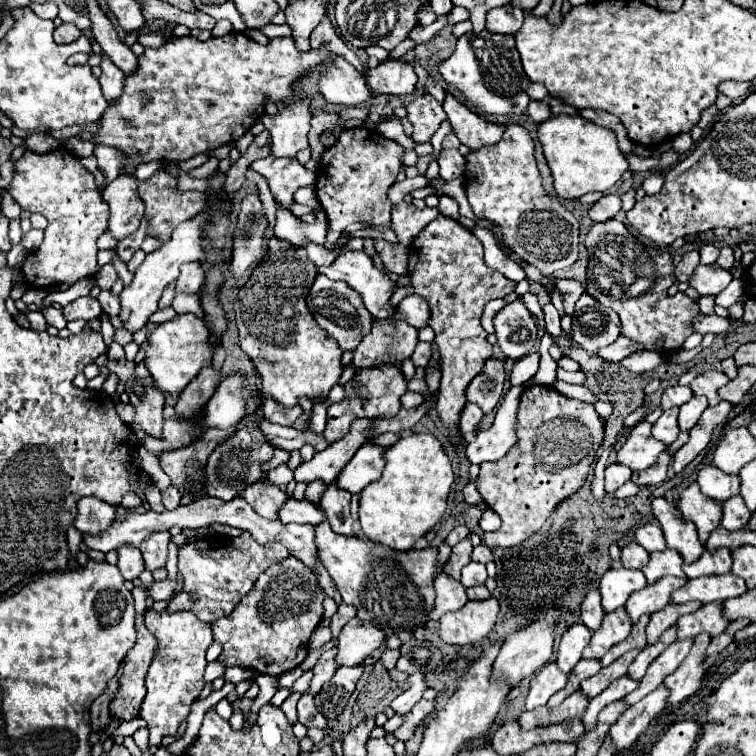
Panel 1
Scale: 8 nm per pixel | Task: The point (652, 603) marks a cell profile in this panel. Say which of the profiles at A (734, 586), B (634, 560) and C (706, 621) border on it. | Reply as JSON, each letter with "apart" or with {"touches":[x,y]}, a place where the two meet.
{"A":{"touches":[676,589]},"B":"apart","C":"apart"}

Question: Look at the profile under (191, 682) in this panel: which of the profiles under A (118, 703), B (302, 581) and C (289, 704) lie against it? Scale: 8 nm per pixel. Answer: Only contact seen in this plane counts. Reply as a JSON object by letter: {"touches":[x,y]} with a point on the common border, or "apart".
{"A":{"touches":[144,686]},"B":{"touches":[211,633]},"C":"apart"}

